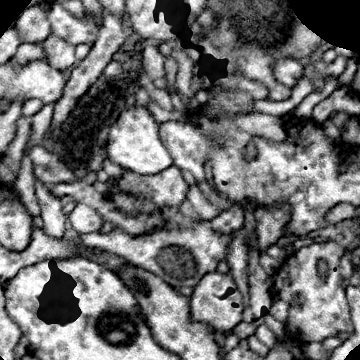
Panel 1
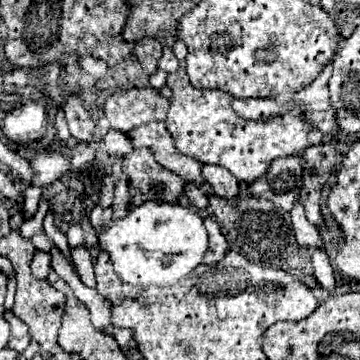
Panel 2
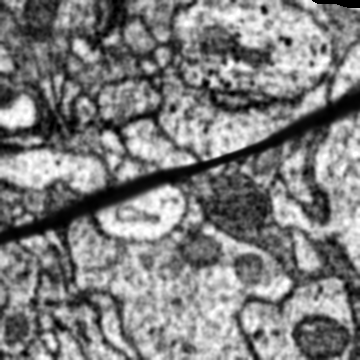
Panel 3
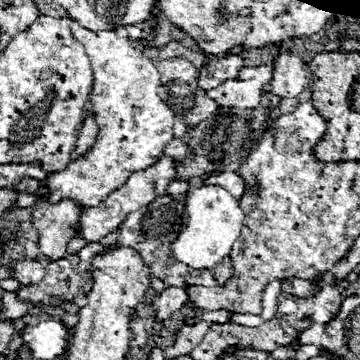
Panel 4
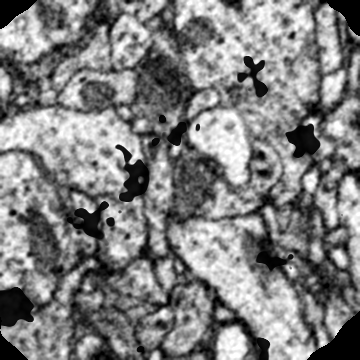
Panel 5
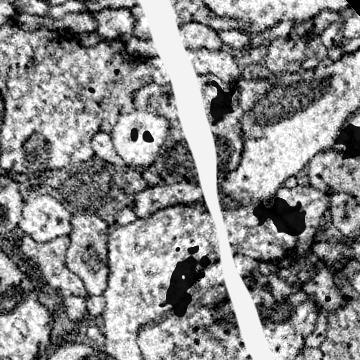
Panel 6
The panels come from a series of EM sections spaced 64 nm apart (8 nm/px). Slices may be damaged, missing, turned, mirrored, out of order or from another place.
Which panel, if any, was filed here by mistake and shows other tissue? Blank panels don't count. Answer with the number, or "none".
1

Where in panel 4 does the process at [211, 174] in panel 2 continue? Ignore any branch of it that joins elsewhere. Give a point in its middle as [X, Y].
[178, 148]

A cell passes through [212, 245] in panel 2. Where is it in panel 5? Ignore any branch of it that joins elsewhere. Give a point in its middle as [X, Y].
[207, 97]

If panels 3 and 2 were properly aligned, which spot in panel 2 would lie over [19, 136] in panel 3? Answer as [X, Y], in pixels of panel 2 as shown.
[25, 141]

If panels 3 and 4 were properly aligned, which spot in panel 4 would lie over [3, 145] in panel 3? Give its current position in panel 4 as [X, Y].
[73, 358]

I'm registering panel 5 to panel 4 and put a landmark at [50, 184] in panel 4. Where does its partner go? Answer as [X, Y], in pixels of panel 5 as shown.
[103, 256]

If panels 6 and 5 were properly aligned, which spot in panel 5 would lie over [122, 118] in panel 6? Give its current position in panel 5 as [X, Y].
[235, 111]

